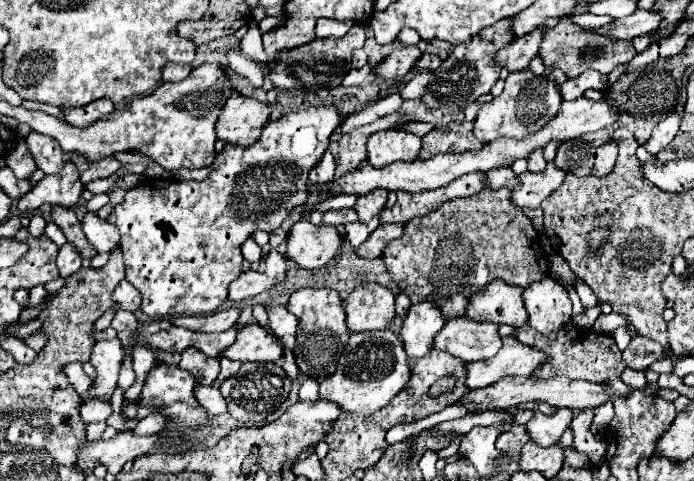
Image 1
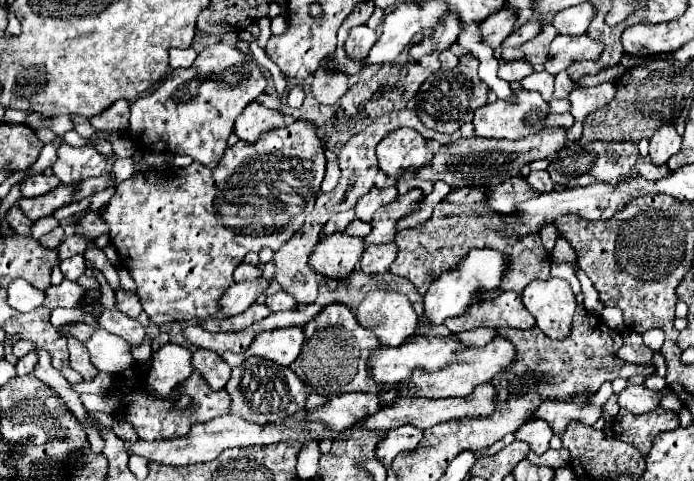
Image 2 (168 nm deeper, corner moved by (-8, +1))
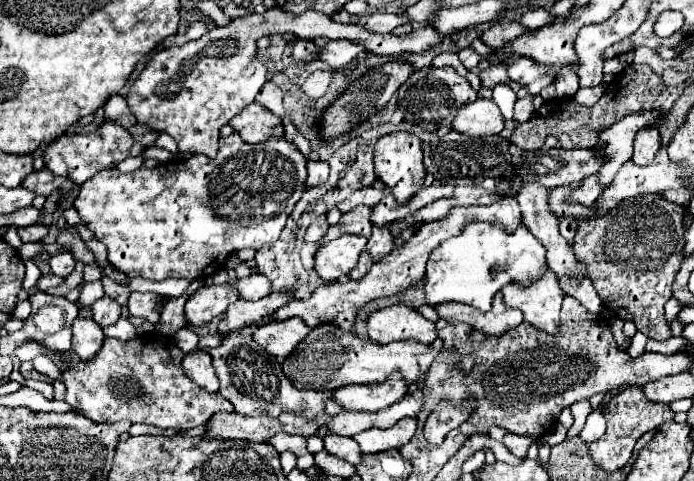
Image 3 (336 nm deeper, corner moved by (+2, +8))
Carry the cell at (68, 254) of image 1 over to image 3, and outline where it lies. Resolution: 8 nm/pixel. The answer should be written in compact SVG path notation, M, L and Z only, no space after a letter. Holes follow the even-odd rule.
M65 252L65 254L51 256L51 258L49 258L49 266L51 266L53 274L67 278L67 276L75 270L75 260L73 260L73 256L71 256L69 252Z

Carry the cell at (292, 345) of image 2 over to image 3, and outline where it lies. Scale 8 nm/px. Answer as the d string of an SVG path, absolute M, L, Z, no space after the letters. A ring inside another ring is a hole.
M289 318L289 320L275 320L269 324L263 324L259 328L255 328L253 332L253 340L269 350L269 354L273 356L283 356L287 358L295 346L309 334L309 326L305 326L305 322L301 318Z

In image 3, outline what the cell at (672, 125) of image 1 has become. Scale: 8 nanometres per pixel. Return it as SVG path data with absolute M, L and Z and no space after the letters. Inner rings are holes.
M657 128L641 130L637 134L637 138L635 138L633 162L637 162L637 166L647 166L649 162L653 162L659 146L661 146L661 138L659 138L659 130Z

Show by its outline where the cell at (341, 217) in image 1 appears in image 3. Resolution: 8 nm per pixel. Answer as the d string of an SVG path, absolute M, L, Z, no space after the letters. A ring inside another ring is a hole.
M323 214L323 216L317 216L317 218L311 222L311 226L307 228L303 240L305 240L305 242L317 242L317 240L327 232L327 228L329 228L329 224L327 224L327 220L325 220L325 214Z

